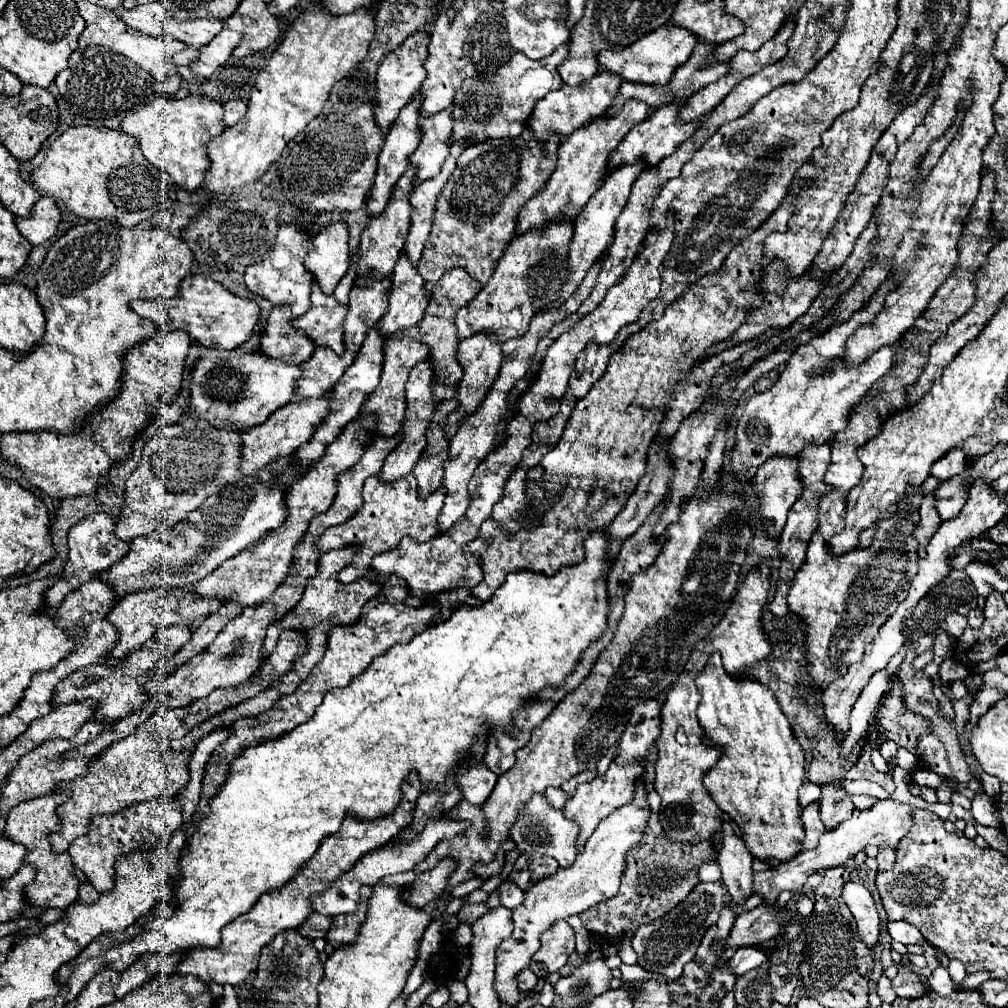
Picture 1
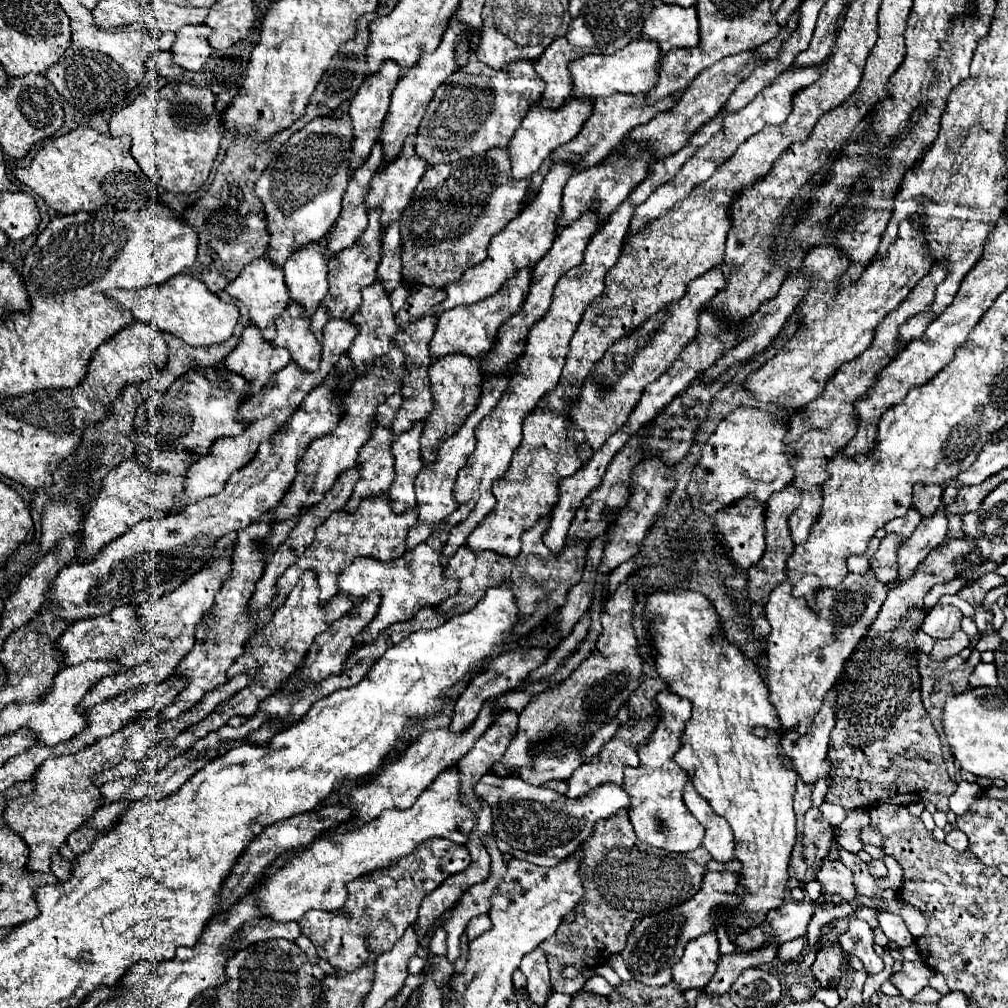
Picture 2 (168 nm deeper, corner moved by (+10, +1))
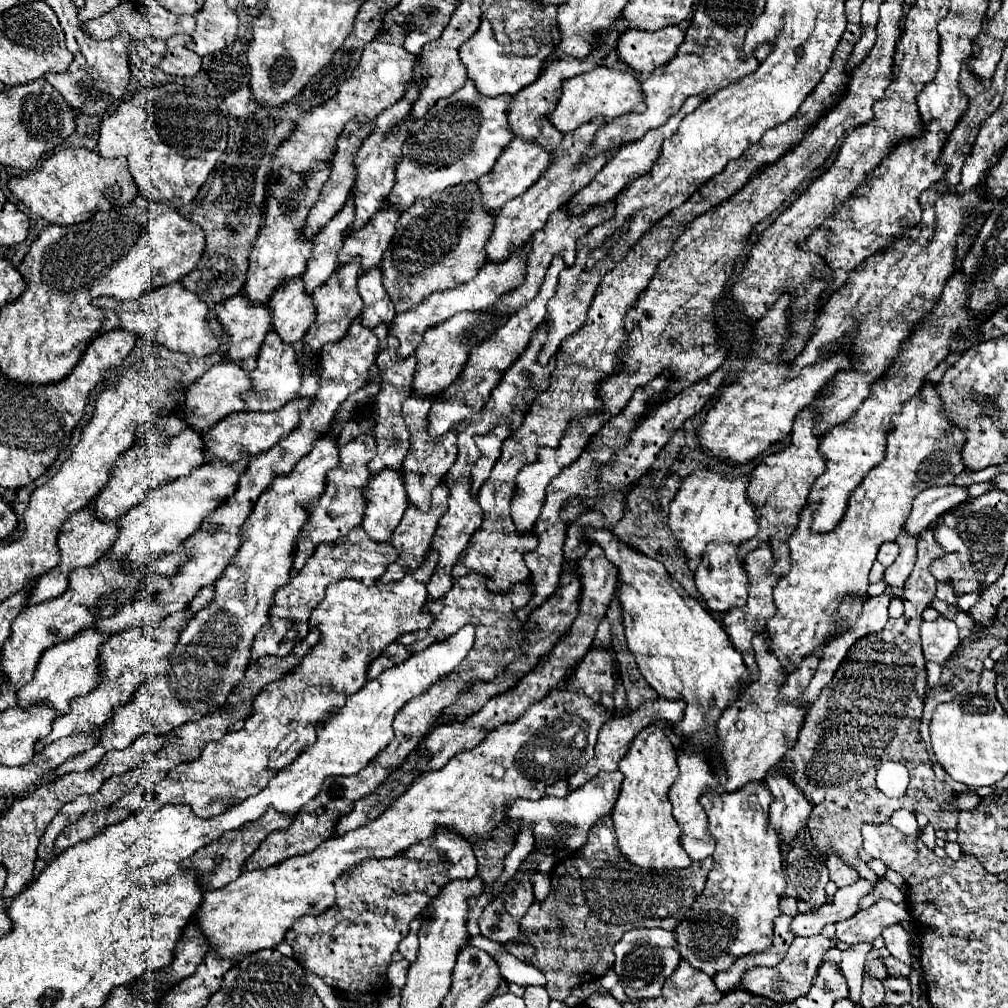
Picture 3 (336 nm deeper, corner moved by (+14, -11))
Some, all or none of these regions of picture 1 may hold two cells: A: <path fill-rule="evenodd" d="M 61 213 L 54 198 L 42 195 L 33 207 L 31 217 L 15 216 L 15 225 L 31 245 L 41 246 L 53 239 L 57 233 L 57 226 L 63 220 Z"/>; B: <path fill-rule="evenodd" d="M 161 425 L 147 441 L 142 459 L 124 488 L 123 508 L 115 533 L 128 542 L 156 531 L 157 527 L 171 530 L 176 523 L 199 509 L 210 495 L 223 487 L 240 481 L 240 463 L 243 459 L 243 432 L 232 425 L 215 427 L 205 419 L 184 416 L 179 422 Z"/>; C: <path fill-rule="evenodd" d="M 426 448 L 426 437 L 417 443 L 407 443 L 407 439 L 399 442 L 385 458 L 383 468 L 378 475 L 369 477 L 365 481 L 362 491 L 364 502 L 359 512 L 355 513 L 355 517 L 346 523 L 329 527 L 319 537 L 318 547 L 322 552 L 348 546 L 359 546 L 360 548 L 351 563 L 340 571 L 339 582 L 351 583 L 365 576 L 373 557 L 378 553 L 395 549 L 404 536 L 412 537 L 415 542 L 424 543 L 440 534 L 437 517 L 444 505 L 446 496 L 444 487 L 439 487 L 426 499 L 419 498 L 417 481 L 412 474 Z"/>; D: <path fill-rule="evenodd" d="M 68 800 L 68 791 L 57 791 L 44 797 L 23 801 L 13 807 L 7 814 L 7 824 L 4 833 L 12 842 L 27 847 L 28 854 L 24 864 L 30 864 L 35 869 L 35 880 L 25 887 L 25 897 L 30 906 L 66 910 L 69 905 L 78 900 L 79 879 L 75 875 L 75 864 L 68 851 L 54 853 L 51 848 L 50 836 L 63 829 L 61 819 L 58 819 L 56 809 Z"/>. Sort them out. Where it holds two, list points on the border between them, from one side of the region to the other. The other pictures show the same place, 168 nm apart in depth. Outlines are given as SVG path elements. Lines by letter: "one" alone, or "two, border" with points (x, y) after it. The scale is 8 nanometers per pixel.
A: one
B: one
C: two, border (411, 474), (389, 481), (380, 479), (378, 475)
D: one

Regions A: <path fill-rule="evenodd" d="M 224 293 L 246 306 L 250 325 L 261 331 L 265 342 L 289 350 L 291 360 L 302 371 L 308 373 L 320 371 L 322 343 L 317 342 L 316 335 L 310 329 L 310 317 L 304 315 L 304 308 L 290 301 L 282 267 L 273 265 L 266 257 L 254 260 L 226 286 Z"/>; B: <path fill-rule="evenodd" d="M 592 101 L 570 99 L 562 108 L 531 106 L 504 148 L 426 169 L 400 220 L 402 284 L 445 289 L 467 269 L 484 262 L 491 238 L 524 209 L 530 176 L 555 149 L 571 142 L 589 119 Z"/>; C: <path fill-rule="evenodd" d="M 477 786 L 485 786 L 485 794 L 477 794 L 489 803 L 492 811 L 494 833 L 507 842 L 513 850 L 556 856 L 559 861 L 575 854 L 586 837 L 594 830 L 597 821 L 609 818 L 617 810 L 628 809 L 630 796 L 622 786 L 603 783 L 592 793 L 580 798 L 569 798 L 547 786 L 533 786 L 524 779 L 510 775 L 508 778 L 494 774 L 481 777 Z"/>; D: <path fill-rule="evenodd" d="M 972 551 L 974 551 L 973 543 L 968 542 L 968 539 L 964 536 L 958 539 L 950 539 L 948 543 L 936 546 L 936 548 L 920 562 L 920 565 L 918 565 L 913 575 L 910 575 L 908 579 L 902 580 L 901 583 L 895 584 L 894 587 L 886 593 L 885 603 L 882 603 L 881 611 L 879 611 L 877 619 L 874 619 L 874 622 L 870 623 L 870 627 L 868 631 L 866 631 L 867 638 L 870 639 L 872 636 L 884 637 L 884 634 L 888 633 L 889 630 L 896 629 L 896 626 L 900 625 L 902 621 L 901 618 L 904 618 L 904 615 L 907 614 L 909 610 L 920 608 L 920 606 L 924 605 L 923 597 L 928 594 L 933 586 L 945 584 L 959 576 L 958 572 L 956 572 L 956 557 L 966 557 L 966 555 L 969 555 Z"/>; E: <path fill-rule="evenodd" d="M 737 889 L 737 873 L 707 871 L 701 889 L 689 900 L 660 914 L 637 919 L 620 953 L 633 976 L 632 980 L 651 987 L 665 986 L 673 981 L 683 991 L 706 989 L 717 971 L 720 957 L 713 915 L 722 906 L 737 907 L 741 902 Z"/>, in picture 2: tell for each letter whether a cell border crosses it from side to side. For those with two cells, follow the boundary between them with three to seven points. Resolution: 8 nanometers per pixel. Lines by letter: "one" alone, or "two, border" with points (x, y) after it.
A: two, border (291, 302), (275, 319), (275, 334), (272, 343)
B: two, border (506, 149), (511, 175), (514, 178), (529, 178)
C: one
D: one
E: two, border (713, 932), (710, 931), (698, 935), (684, 947), (683, 953), (670, 970), (672, 980)

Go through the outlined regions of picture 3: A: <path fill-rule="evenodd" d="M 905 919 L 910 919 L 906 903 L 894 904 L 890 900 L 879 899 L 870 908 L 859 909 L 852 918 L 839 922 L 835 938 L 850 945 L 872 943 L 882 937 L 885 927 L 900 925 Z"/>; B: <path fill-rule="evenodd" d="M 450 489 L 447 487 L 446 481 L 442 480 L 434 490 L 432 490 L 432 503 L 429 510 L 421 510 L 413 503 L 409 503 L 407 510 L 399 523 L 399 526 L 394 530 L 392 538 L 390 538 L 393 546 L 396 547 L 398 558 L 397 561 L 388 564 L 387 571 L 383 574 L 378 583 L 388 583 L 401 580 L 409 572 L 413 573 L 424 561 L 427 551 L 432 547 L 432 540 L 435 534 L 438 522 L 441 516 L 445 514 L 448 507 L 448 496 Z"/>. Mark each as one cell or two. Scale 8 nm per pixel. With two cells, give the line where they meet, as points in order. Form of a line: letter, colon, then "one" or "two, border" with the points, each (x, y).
A: one
B: one

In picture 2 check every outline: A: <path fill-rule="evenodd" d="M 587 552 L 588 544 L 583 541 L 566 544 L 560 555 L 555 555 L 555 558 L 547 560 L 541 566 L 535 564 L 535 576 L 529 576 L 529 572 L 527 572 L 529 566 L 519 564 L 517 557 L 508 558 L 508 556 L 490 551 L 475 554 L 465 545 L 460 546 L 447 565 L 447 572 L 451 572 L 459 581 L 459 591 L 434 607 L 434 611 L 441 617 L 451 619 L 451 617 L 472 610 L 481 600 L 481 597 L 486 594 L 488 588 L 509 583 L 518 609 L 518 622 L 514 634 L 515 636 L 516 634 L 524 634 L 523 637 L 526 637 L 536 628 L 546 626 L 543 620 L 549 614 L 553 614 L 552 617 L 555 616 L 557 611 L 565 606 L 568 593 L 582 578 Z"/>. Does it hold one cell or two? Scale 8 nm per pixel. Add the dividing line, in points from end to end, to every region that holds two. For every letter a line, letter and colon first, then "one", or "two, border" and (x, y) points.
A: one

